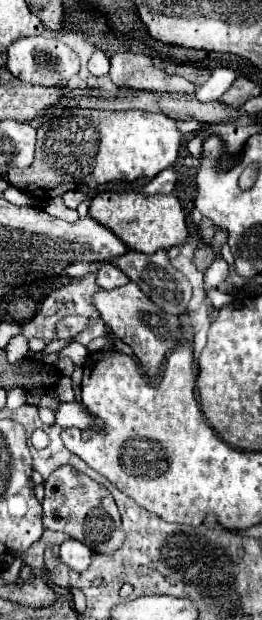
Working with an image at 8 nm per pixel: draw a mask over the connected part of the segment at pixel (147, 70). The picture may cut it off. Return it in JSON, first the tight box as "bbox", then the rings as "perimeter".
{"bbox":[110,52,196,94],"perimeter":[[[118,52],[110,58],[110,78],[118,86],[150,92],[184,92],[194,94],[196,86],[182,76],[168,76],[156,68],[148,56]]]}

